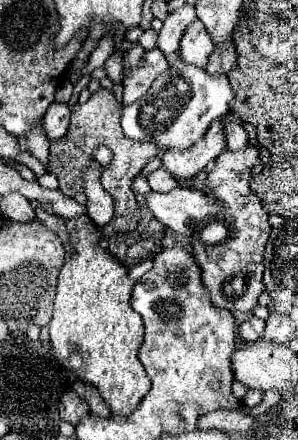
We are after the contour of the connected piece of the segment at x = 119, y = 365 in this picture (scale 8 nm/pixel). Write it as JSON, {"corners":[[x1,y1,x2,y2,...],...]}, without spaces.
{"corners":[[38,212,38,218,44,226,58,234,66,248,66,260,58,276,58,288,54,298,54,314,48,324,54,356,78,380,92,384,100,392,100,396,108,402,112,416,128,416,132,410,136,410,140,398,144,398,150,390,150,378,146,376,144,366,138,358,138,350,144,340,144,326,140,314,134,312,130,306,130,290,134,282,128,278,128,268,124,268,108,250,102,250,98,246,100,234,96,230,96,224,86,214,66,220,56,214]]}

